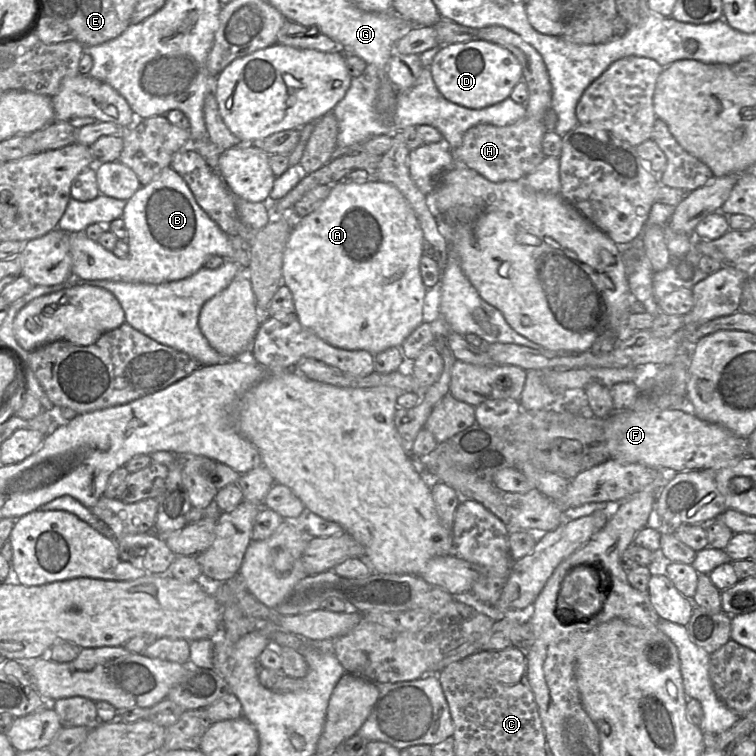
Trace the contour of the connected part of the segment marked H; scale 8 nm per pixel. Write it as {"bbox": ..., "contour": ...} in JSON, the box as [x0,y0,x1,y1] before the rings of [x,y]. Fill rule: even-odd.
{"bbox":[453,26,552,182],"contour":[[[487,26],[477,31],[478,40],[498,44],[508,49],[519,61],[523,79],[529,90],[526,114],[519,121],[507,126],[479,124],[464,135],[461,146],[453,149],[457,163],[464,163],[492,182],[519,180],[534,171],[545,159],[542,140],[547,132],[544,123],[546,112],[551,109],[552,86],[549,73],[540,53],[518,34],[502,26]]]}

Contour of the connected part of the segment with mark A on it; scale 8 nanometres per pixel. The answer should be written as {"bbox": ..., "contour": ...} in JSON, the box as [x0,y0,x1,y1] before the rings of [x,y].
{"bbox":[282,179,428,355],"contour":[[[370,179],[365,183],[345,180],[332,185],[328,198],[318,209],[303,218],[295,220],[284,251],[282,283],[292,293],[295,313],[300,324],[328,344],[344,350],[365,350],[376,355],[390,347],[400,347],[415,328],[425,322],[424,300],[428,289],[422,281],[420,272],[424,240],[424,233],[414,210],[395,186],[377,179]]]}

